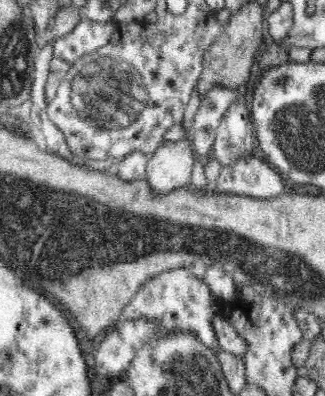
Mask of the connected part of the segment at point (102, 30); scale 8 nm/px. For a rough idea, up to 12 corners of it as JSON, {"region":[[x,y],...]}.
{"region":[[82,17],[72,32],[56,38],[52,57],[72,65],[108,44],[113,20]]}

